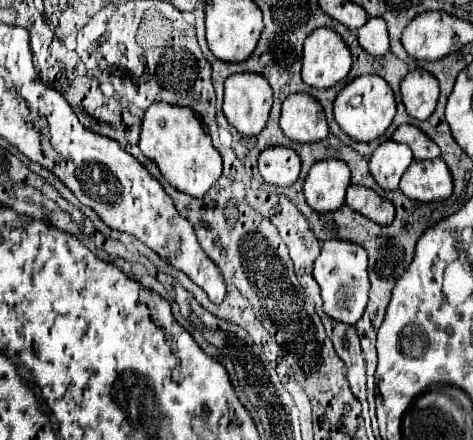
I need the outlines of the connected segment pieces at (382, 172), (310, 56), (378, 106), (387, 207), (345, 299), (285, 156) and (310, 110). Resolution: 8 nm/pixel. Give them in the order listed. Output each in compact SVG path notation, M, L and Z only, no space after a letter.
M389 139L373 151L369 159L369 171L379 187L383 187L385 191L395 191L399 189L399 179L411 161L411 149L405 143Z
M329 27L311 31L303 43L303 81L317 89L333 87L351 69L351 51L341 35Z
M359 75L335 97L335 119L339 127L357 141L379 139L395 117L395 97L389 83L379 75Z
M351 183L347 187L347 199L345 199L345 203L353 211L369 217L371 221L375 221L379 225L387 225L395 217L393 203L389 199L383 199L381 195L377 195L373 189L363 187L363 185L353 185Z
M327 239L321 245L321 253L313 263L313 277L321 287L323 311L335 321L355 325L367 305L369 277L367 277L367 253L359 243L343 239Z
M267 147L259 155L259 173L267 183L287 187L299 177L299 155L289 147Z
M293 93L283 101L281 129L299 143L313 143L329 135L323 107L307 93Z

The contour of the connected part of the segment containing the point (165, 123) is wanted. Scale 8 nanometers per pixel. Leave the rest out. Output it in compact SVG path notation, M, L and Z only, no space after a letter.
M153 103L143 117L139 147L175 189L191 197L205 195L221 177L221 155L213 147L209 133L191 107Z

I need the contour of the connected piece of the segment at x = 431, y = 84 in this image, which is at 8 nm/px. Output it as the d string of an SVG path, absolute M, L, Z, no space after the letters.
M417 67L403 77L401 97L403 105L407 107L407 113L419 121L425 121L431 117L431 111L435 109L439 97L439 83L435 75Z

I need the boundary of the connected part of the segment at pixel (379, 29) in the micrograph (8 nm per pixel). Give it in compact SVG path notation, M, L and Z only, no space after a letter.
M369 17L367 23L357 31L357 39L369 55L385 55L389 51L387 25L381 17Z

